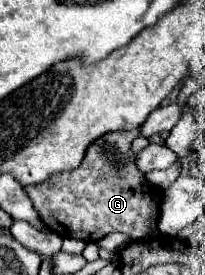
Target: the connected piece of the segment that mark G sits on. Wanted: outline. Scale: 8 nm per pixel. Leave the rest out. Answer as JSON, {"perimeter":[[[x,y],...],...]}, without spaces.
{"perimeter":[[[140,129],[128,133],[106,133],[100,141],[94,141],[88,147],[78,169],[60,173],[60,177],[52,177],[52,181],[46,181],[44,185],[24,187],[42,223],[60,237],[74,237],[86,243],[96,243],[114,231],[126,233],[132,239],[142,239],[148,233],[146,219],[150,207],[160,201],[160,191],[144,185],[142,173],[134,165],[136,157],[130,151],[130,143],[138,135]]]}

